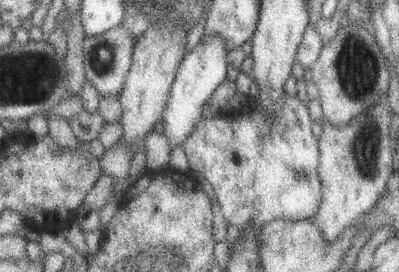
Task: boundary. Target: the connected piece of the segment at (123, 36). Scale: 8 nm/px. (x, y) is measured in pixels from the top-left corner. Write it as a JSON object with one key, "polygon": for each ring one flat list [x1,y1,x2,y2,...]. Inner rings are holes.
{"polygon":[[120,24,106,30,103,34,89,36,83,40,82,66,85,83,78,93,82,110,95,112,101,96,118,96,131,63,133,48,134,40,130,37,130,32]]}

